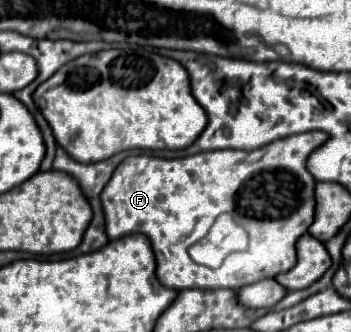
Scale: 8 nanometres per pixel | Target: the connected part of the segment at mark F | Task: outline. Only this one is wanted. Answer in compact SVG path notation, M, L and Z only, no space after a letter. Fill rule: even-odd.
M307 131L293 137L285 137L263 145L253 151L239 149L217 149L195 153L181 159L161 159L151 155L131 155L127 157L109 179L107 187L101 193L101 205L107 221L109 239L121 235L143 233L151 239L155 257L157 257L157 277L169 289L237 289L251 285L255 281L277 277L279 273L289 271L295 265L295 243L301 235L307 233L315 219L315 179L307 171L307 157L327 141L329 135L323 131ZM231 213L235 223L245 227L249 233L247 251L229 255L227 263L219 269L209 269L195 263L187 249L201 241L207 235L207 229L215 223L217 215Z

